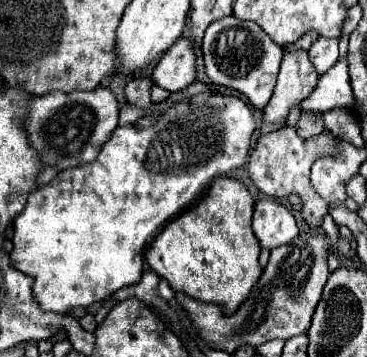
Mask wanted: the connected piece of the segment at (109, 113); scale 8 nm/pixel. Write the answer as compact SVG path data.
M109 87L71 93L51 91L31 101L31 113L25 123L25 129L29 133L31 145L37 149L45 165L69 169L91 163L99 155L101 147L107 143L107 139L111 139L111 133L117 127L117 115L117 97Z

